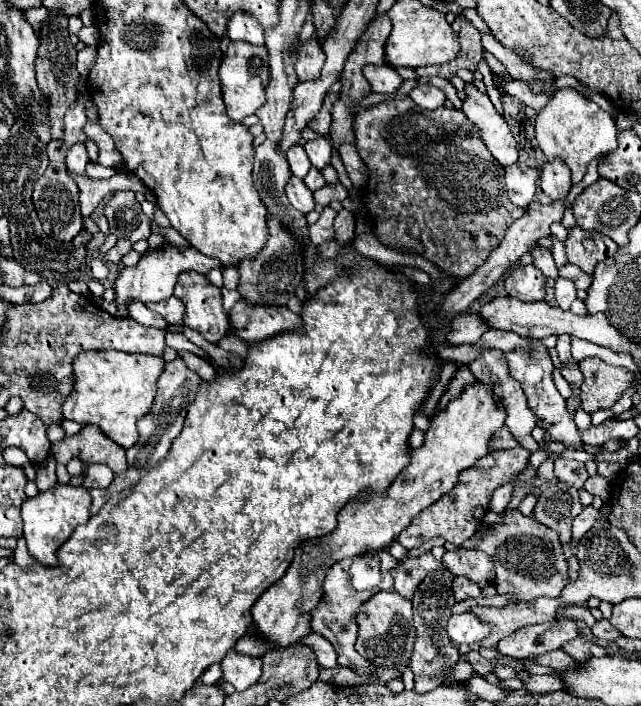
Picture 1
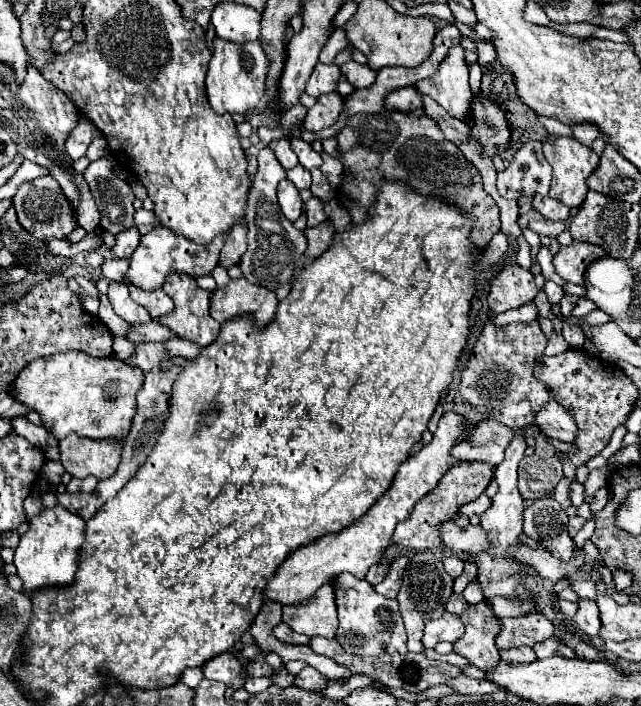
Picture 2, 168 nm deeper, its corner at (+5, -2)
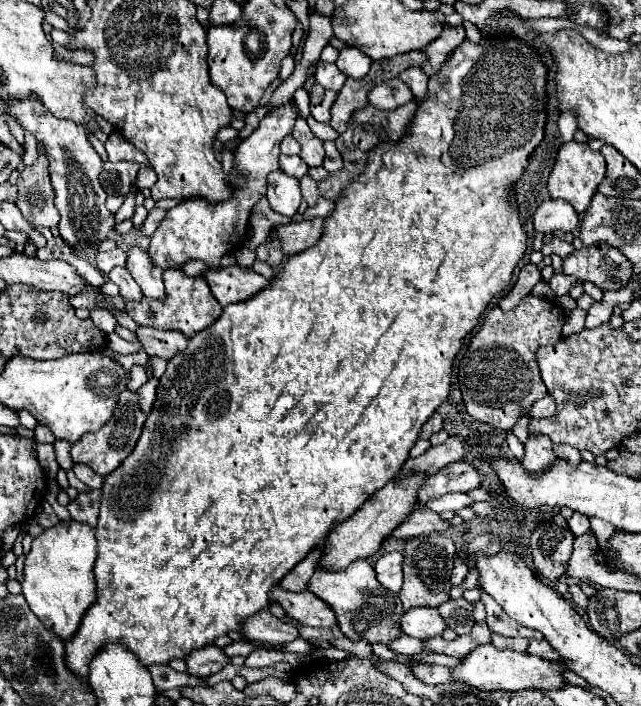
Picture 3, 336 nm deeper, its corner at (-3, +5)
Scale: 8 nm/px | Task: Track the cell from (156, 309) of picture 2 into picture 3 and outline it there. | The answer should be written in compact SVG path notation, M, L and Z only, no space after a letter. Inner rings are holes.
M133 246L127 252L127 270L131 272L133 280L139 284L143 296L147 298L161 298L165 300L165 292L163 292L163 270L159 266L155 266L147 254L147 250Z

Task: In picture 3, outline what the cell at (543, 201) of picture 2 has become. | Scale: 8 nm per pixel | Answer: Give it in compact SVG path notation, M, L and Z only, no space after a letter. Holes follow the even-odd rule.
M547 200L533 214L535 230L553 236L553 232L573 232L579 224L577 212L565 200Z

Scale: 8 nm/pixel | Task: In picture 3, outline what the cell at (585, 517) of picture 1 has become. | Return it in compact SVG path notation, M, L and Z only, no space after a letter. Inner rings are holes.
M573 514L573 516L567 520L567 526L569 526L569 530L573 532L573 536L581 536L581 534L585 534L585 532L591 530L589 518L587 518L587 516L579 516L579 514Z

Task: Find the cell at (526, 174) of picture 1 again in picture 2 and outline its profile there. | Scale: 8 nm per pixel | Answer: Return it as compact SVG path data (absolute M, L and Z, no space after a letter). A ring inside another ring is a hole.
M541 141L525 143L511 163L497 173L497 191L503 199L517 201L521 197L533 197L537 185L551 183L551 167L543 157Z

